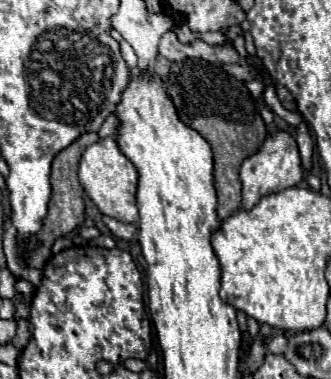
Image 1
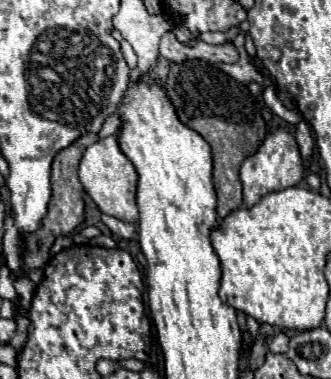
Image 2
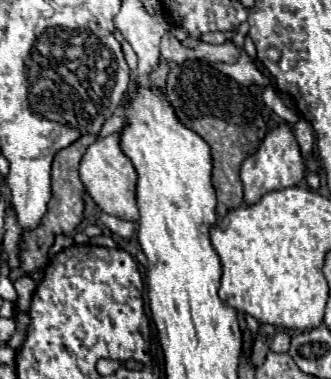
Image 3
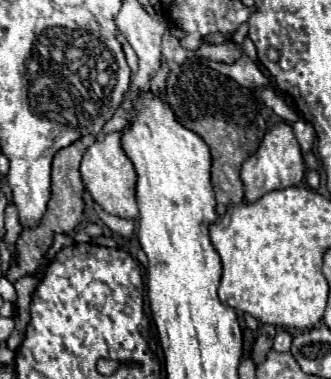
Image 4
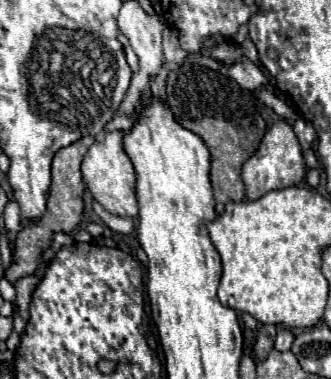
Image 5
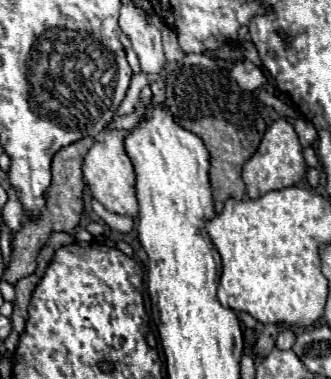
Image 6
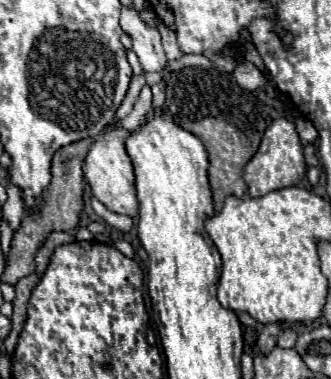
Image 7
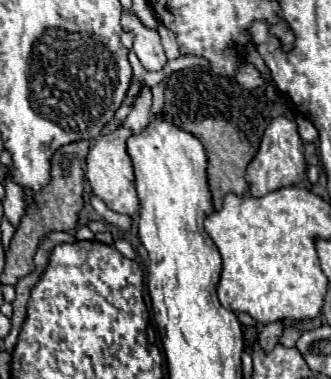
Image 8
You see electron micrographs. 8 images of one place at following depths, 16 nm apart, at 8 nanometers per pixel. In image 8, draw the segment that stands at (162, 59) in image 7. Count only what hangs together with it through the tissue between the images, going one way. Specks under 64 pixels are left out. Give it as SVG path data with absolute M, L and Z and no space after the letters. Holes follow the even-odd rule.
M124 12L122 14L122 28L134 32L134 52L138 54L142 66L146 70L162 70L166 66L166 54L160 44L160 36L156 30L146 28L134 12Z

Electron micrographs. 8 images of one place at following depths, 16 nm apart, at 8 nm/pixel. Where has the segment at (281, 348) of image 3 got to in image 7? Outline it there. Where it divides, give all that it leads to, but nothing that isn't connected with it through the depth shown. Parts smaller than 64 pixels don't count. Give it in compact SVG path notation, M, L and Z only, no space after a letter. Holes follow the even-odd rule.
M284 328L282 336L278 338L278 346L282 346L282 348L292 348L292 346L296 344L296 340L298 340L298 332L292 330L292 328Z

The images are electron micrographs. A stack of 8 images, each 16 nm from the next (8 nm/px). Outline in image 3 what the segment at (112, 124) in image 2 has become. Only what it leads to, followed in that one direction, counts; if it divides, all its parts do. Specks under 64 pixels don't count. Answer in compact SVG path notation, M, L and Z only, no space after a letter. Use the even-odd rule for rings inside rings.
M116 110L114 116L108 118L106 124L102 126L100 136L108 136L108 134L114 134L114 132L120 132L124 126L126 126L126 118L124 118L124 114L120 110Z

